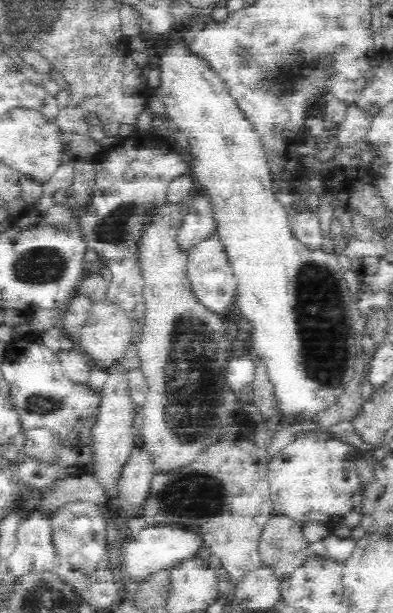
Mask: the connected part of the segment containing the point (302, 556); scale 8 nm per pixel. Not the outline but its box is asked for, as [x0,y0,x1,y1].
[258,514,314,579]

